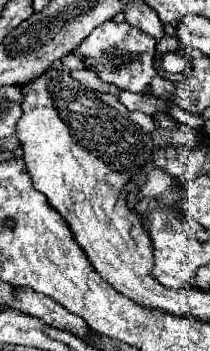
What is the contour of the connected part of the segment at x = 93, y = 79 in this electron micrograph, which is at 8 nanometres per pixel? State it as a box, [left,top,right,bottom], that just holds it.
[59,65,119,95]

